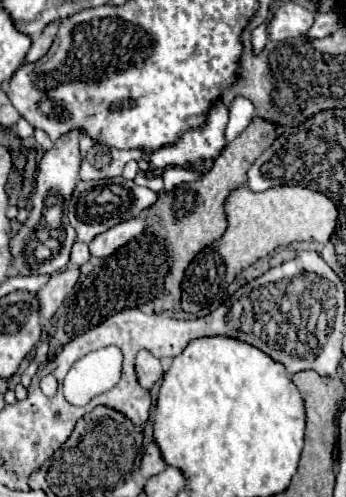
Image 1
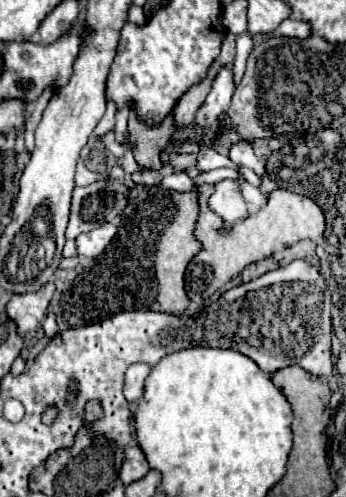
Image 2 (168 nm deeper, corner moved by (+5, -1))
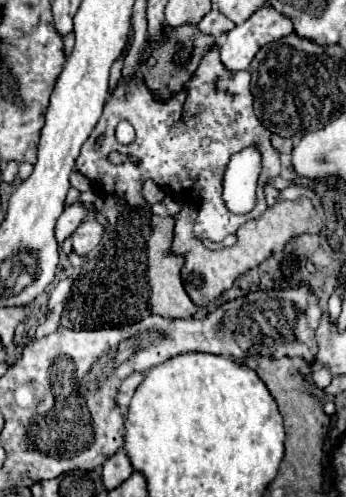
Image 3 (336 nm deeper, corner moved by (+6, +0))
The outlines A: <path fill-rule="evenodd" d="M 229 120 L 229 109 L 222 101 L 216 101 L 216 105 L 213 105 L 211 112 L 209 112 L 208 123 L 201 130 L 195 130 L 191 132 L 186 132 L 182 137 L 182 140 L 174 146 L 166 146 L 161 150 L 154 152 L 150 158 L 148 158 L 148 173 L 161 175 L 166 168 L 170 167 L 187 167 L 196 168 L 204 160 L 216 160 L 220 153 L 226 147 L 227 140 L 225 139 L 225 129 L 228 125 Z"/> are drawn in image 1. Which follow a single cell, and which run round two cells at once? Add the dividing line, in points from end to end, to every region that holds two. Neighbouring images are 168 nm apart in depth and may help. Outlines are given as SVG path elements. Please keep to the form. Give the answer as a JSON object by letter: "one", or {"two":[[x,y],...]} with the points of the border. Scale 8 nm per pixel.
{"A":"one"}

